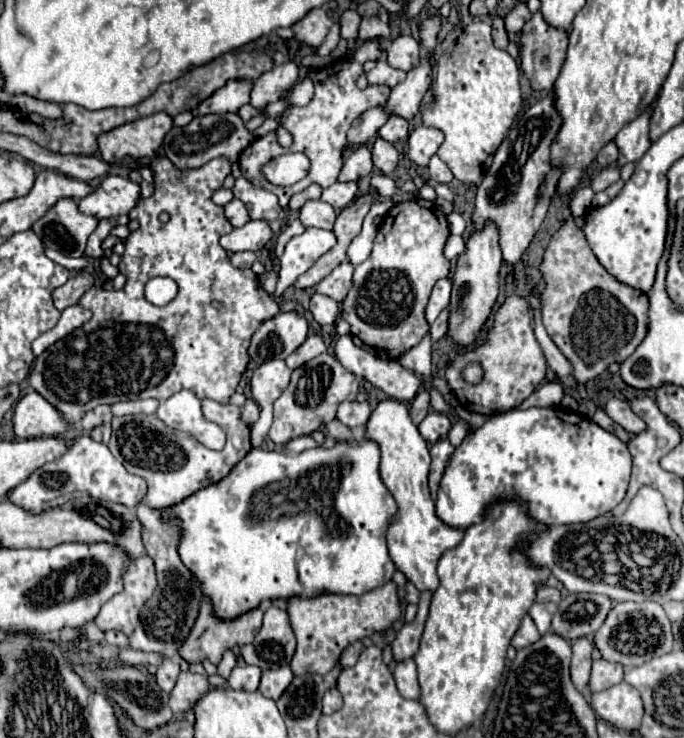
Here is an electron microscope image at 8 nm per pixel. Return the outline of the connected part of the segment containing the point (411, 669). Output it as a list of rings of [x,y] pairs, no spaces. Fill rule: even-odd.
[[[411,658],[395,662],[393,678],[395,678],[397,690],[403,698],[417,700],[417,694],[421,694],[421,690],[417,686],[417,668],[415,668],[415,662]]]

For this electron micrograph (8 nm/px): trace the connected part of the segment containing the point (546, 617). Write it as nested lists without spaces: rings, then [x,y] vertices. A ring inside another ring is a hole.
[[[535,602],[531,608],[529,608],[529,616],[533,618],[533,622],[537,624],[537,628],[539,628],[539,632],[541,634],[545,634],[545,632],[549,632],[549,628],[551,628],[551,618],[553,618],[553,606],[551,604],[539,604],[539,602]]]

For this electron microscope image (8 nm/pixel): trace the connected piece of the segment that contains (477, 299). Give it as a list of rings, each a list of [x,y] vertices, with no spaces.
[[[487,222],[481,230],[473,230],[465,252],[457,258],[455,274],[453,274],[453,292],[451,292],[451,316],[449,316],[449,336],[457,346],[467,346],[475,342],[477,334],[481,332],[481,326],[491,316],[493,306],[497,302],[499,292],[499,268],[501,268],[503,256],[499,248],[499,230],[493,222]]]

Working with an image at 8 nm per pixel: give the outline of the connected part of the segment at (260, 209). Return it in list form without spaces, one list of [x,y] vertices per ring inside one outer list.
[[[239,176],[235,180],[233,194],[247,206],[249,216],[253,220],[267,220],[269,226],[273,228],[273,232],[277,232],[281,228],[283,220],[287,218],[287,212],[279,206],[277,196],[273,192],[255,186],[251,180],[247,180],[243,176]]]

